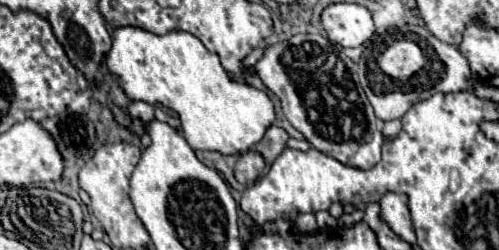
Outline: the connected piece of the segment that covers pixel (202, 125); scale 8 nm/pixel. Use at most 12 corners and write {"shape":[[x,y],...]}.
{"shape":[[121,26],[103,66],[175,110],[193,150],[241,154],[269,96],[193,34]]}

